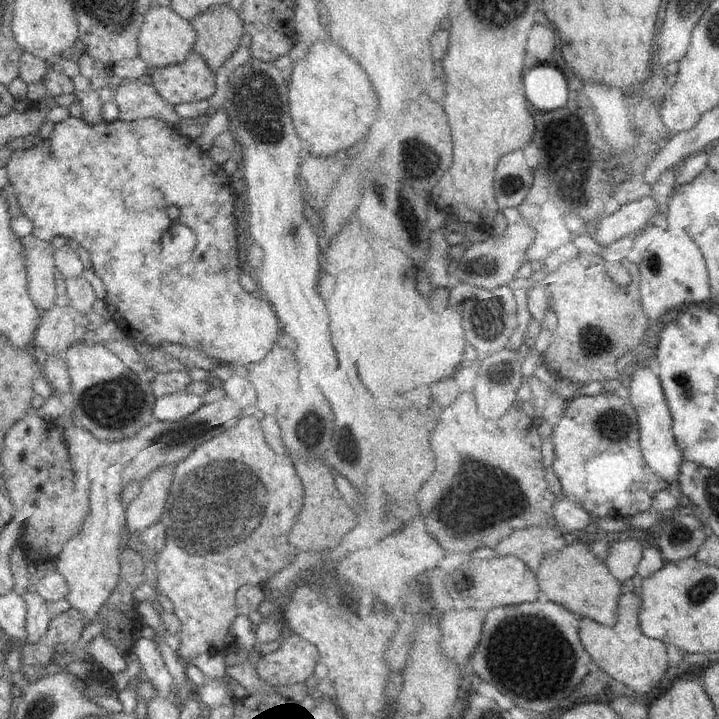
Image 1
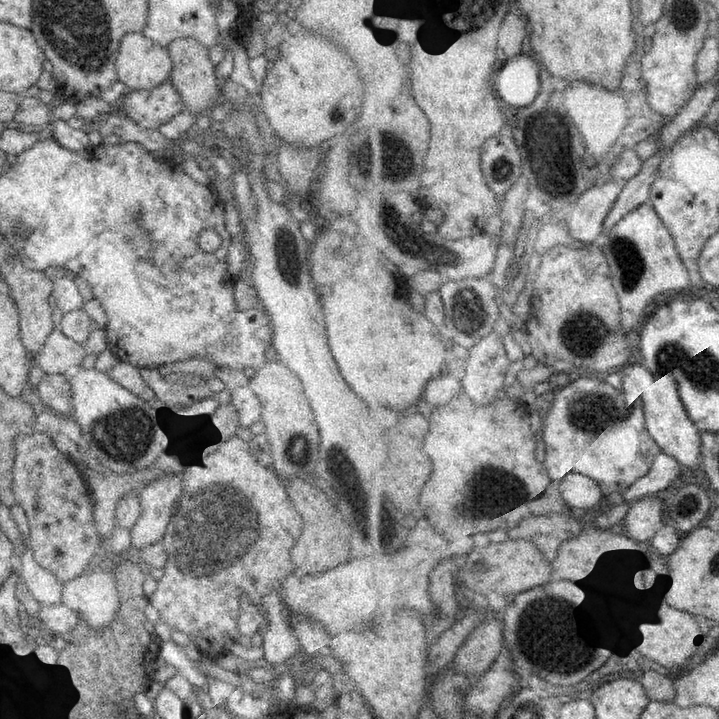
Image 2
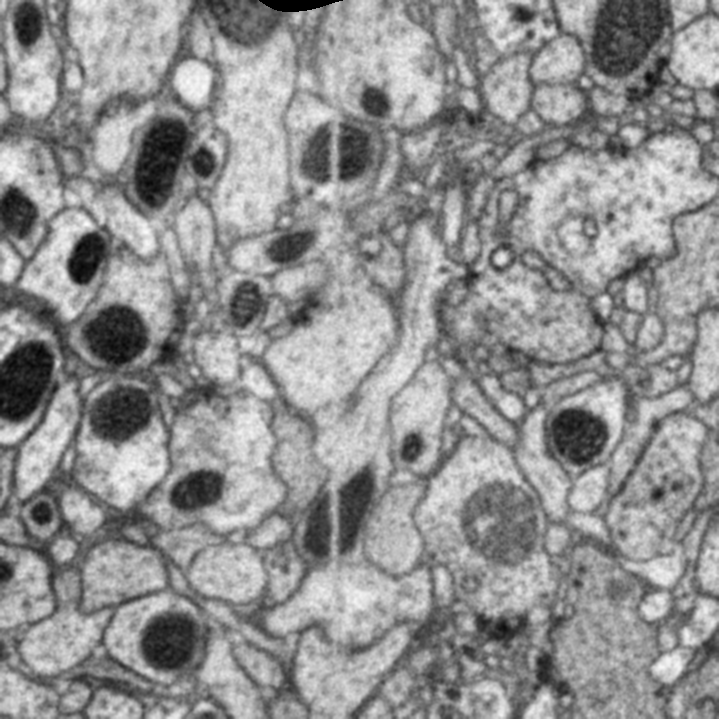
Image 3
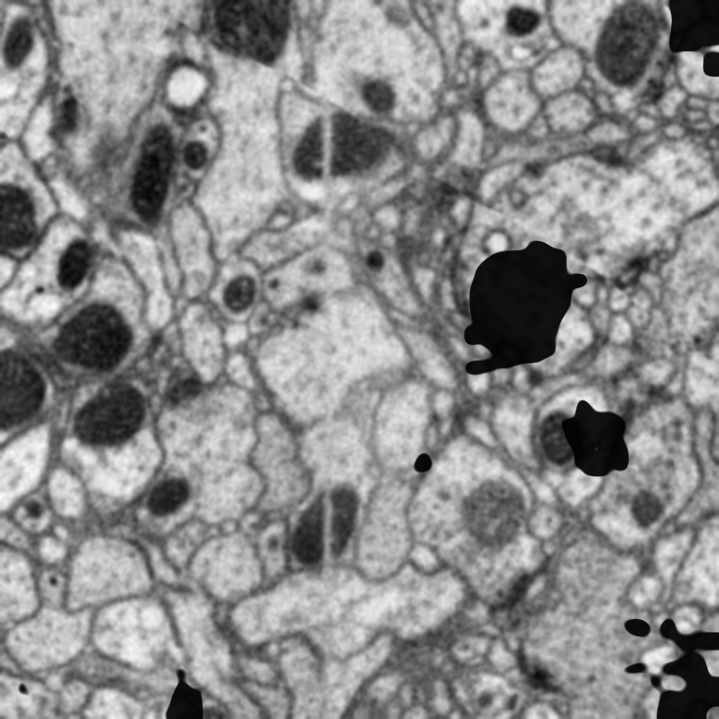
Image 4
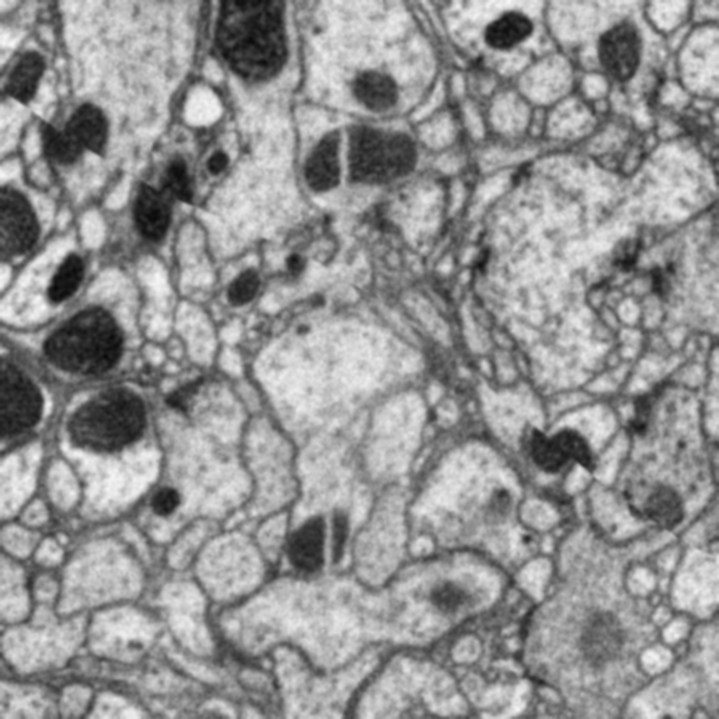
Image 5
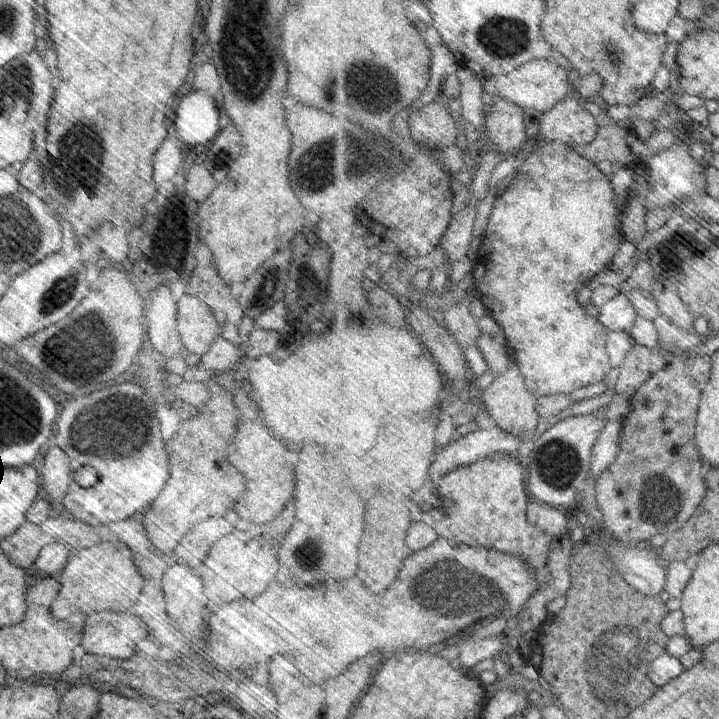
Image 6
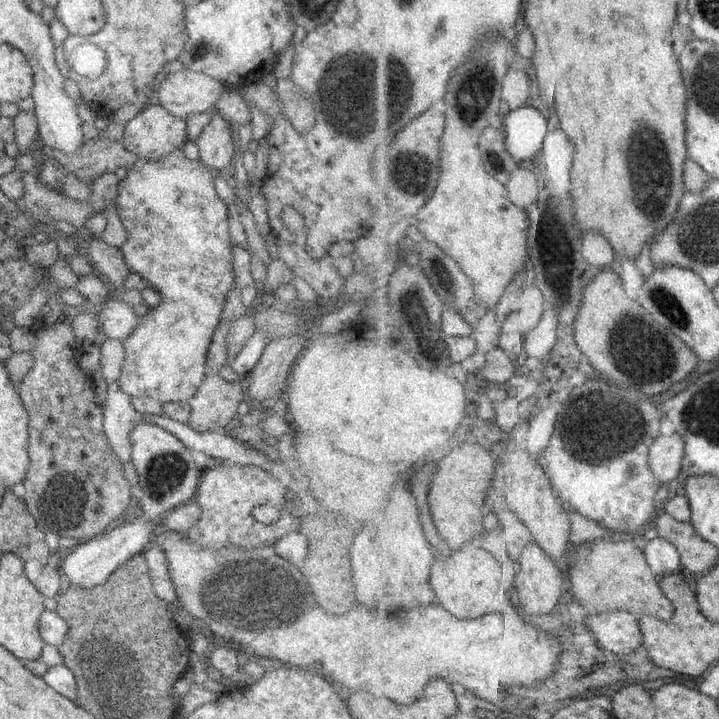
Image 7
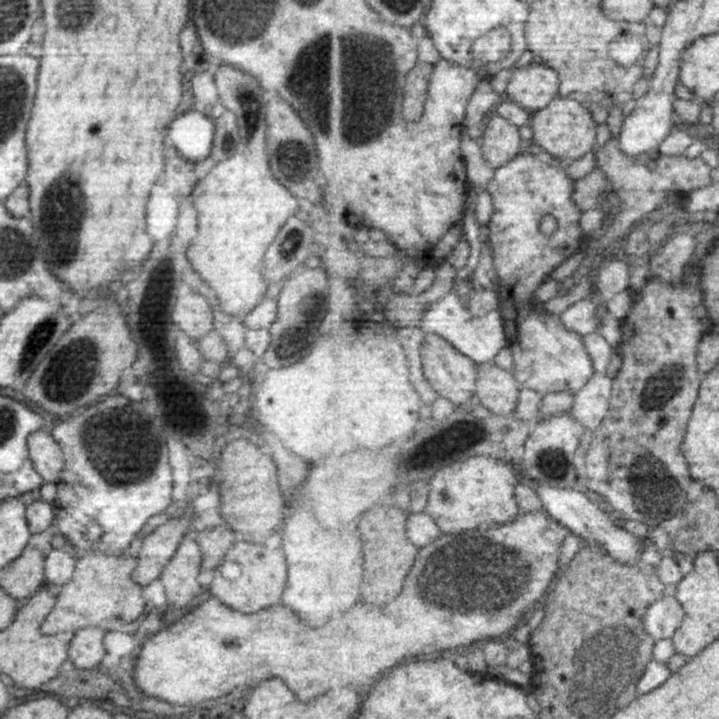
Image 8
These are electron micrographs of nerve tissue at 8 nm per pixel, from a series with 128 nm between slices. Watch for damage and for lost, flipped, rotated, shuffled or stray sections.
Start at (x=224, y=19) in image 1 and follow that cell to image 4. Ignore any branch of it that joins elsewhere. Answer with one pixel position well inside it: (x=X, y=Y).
(x=508, y=104)

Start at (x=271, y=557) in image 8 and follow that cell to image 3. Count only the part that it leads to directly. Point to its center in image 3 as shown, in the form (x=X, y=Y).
(x=230, y=572)

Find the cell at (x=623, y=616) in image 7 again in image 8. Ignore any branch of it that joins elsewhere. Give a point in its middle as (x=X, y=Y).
(x=83, y=650)

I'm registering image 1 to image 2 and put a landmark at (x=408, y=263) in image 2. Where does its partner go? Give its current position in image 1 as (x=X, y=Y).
(x=417, y=267)

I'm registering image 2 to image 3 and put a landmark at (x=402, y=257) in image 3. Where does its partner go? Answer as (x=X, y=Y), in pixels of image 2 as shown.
(x=308, y=263)

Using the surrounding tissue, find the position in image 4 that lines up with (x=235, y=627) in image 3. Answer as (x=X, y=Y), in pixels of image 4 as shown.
(x=227, y=622)

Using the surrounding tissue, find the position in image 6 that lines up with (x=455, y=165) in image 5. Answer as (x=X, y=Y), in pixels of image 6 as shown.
(x=452, y=166)

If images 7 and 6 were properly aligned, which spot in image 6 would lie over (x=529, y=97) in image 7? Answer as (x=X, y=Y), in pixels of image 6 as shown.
(x=193, y=92)

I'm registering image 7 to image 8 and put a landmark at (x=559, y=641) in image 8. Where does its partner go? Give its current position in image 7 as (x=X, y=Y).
(x=158, y=652)

